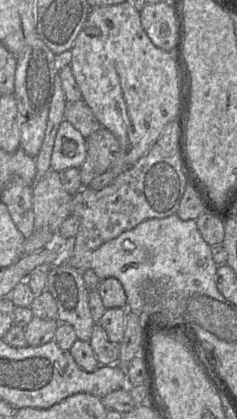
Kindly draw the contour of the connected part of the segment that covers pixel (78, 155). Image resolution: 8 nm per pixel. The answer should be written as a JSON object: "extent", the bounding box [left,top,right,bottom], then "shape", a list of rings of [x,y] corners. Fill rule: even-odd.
{"extent":[51,119,86,172],"shape":[[[64,119],[56,134],[51,157],[51,170],[63,172],[68,168],[80,168],[86,158],[86,138]]]}

